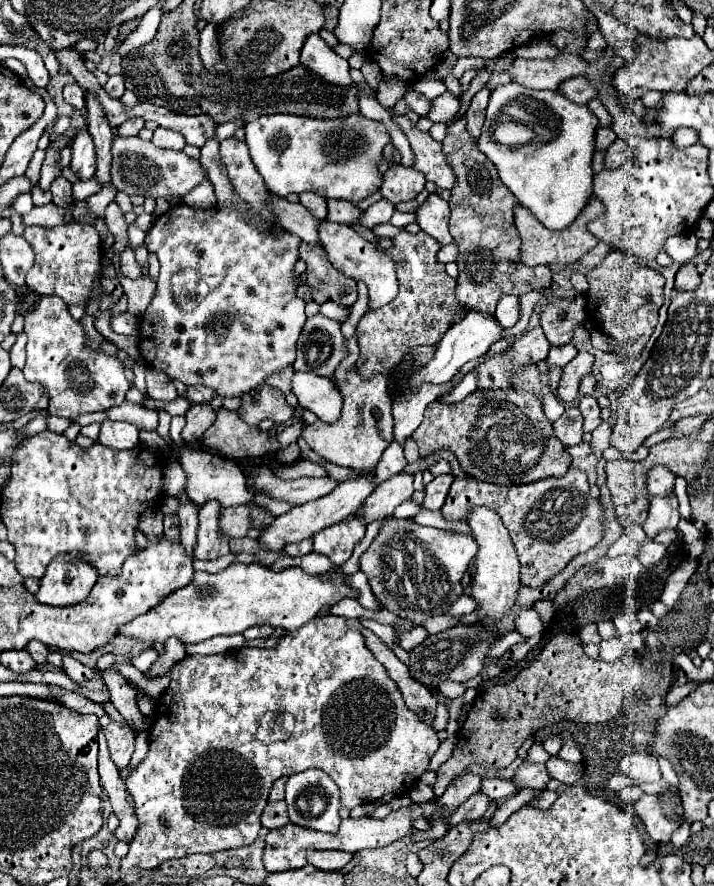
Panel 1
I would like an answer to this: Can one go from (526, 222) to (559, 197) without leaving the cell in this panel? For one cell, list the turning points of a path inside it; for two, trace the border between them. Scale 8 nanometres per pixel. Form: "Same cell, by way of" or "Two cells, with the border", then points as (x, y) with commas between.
Two cells, with the border (519, 205), (523, 205), (531, 210), (537, 217), (537, 220), (547, 228), (559, 231), (570, 226), (585, 209), (587, 202), (594, 197)

